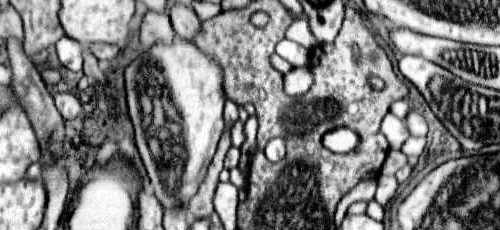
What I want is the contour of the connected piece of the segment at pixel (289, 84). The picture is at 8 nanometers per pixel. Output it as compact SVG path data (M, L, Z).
M308 67L302 69L292 69L290 73L284 75L284 93L296 97L296 95L304 95L312 85L312 77Z

